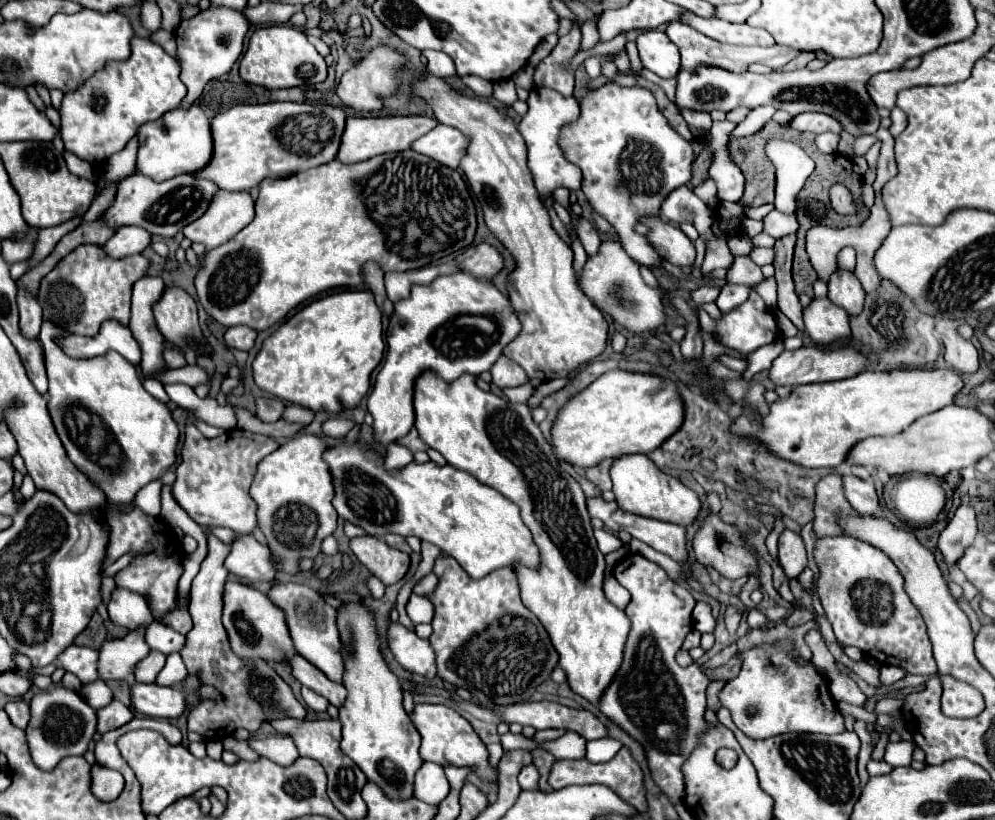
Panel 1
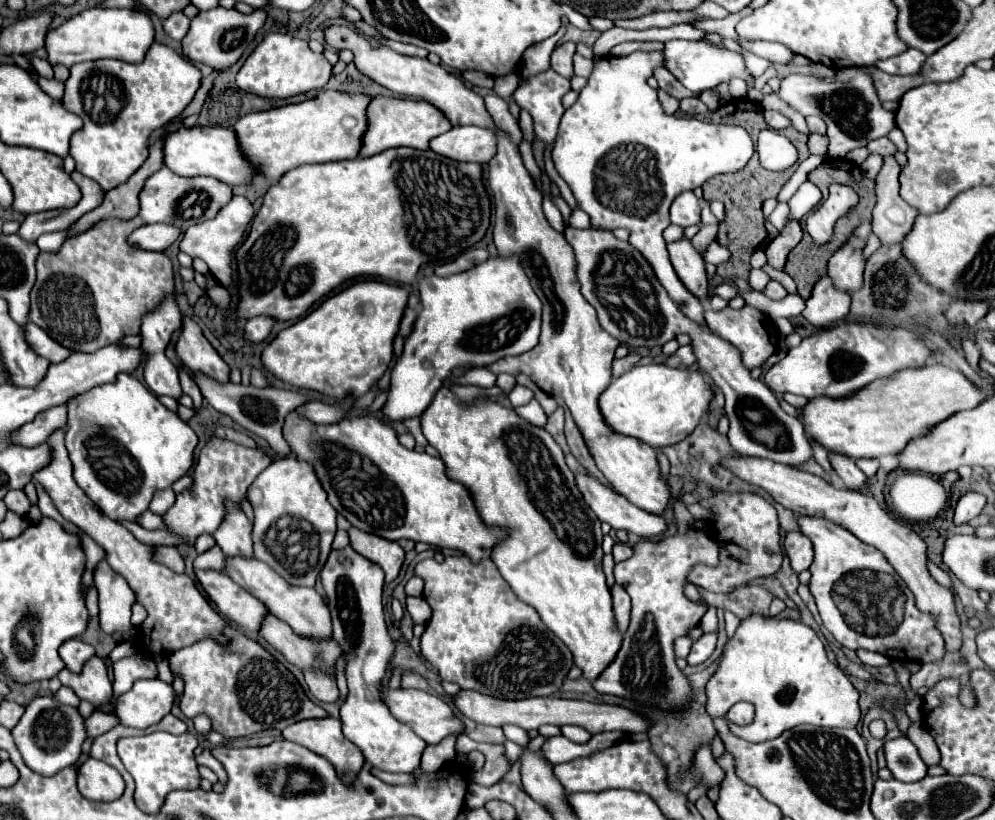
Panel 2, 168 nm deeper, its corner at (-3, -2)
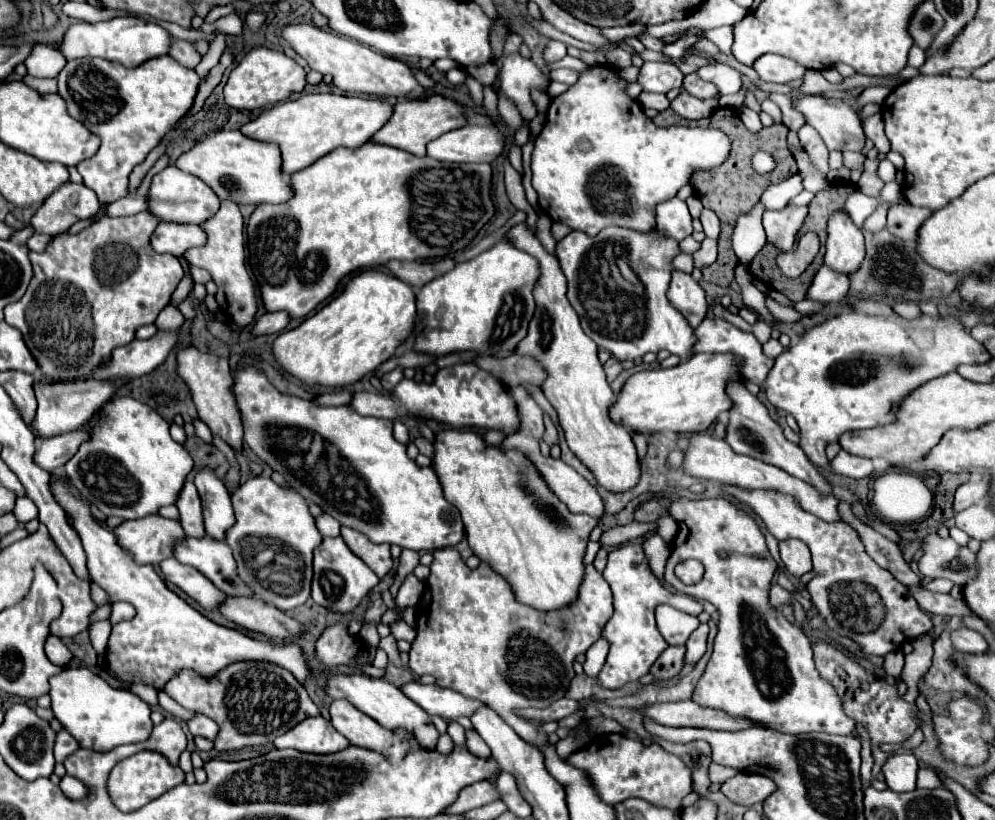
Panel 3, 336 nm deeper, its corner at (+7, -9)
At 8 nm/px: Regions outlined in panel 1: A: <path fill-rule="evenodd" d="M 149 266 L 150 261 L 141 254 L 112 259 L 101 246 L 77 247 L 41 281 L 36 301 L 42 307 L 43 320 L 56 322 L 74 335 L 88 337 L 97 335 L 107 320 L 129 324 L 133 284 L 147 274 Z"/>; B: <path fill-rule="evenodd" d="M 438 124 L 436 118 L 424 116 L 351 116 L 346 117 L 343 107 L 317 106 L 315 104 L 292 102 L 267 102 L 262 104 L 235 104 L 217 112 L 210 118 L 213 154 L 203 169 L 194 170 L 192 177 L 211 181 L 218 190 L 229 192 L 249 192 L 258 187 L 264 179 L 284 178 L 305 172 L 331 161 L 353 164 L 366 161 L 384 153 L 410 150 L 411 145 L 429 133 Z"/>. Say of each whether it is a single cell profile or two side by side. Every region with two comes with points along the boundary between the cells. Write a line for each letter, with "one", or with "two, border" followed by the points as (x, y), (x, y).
A: one
B: two, border (346, 117), (344, 129), (340, 137), (340, 145), (335, 156), (336, 159)

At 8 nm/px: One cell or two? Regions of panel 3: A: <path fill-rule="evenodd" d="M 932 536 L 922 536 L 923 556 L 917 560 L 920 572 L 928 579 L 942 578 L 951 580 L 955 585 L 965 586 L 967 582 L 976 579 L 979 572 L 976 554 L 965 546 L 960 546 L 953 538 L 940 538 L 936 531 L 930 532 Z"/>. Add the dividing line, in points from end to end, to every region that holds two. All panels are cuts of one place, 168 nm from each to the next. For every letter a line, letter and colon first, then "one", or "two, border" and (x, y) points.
A: one

